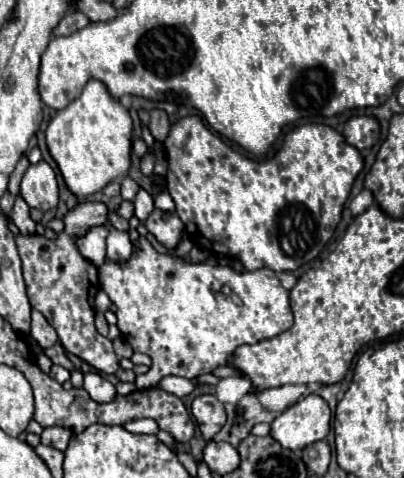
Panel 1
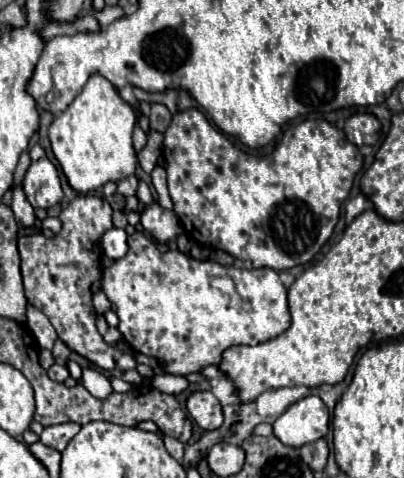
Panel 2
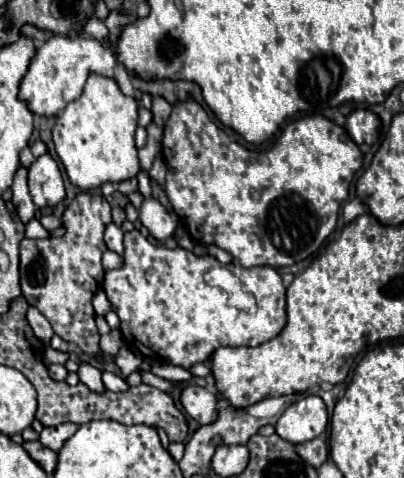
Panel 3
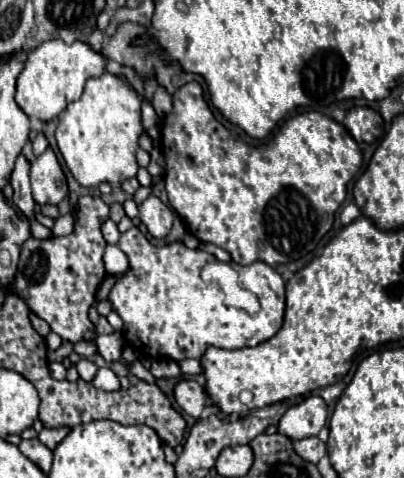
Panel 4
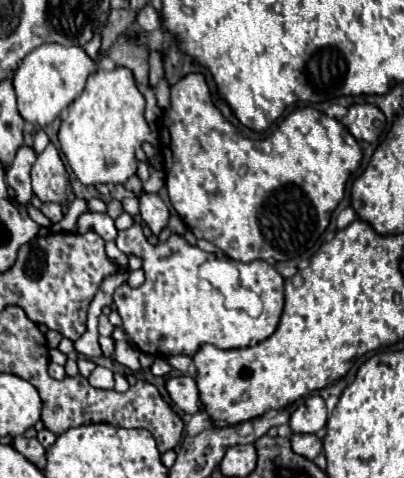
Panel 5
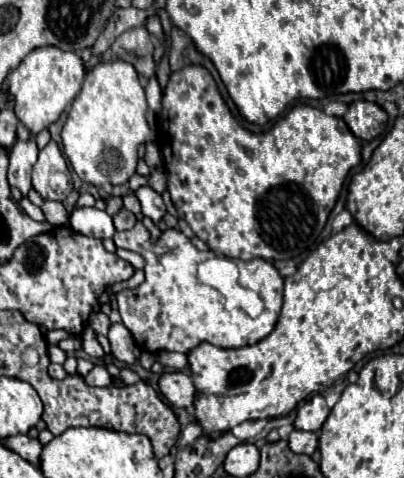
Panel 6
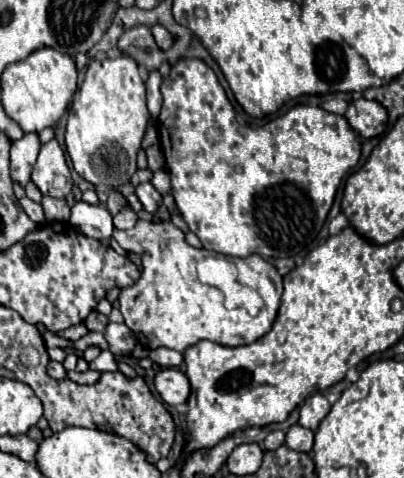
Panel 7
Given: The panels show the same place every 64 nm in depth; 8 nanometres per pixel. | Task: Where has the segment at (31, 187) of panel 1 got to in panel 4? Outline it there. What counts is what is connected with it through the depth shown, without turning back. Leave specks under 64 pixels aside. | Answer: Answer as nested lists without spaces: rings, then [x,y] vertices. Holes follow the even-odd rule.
[[[50,148],[32,162],[30,182],[32,182],[32,196],[40,206],[58,204],[68,194],[62,168]]]

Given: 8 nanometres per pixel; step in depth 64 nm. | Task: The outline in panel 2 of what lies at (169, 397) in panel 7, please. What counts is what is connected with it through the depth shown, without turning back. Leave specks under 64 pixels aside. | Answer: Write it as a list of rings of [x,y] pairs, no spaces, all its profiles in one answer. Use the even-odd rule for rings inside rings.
[[[194,392],[188,398],[186,408],[188,408],[190,416],[198,422],[198,426],[206,432],[220,428],[220,424],[224,422],[222,406],[212,392]]]

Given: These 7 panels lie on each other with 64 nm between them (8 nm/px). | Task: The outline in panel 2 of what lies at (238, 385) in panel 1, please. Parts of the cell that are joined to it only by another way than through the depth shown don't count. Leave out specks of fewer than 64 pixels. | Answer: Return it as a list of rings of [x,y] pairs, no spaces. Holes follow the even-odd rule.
[[[208,366],[202,374],[212,384],[212,392],[218,396],[222,406],[226,406],[226,404],[240,404],[240,396],[234,392],[232,380],[228,380],[228,376],[220,372],[217,366]]]

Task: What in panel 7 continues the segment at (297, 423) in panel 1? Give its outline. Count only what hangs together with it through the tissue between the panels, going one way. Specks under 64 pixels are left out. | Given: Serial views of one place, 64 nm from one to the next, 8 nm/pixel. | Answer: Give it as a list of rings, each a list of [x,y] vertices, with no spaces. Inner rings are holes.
[[[314,394],[314,396],[306,398],[306,402],[300,406],[298,424],[304,428],[310,428],[310,430],[316,430],[328,412],[330,412],[330,404],[324,398],[324,394]]]

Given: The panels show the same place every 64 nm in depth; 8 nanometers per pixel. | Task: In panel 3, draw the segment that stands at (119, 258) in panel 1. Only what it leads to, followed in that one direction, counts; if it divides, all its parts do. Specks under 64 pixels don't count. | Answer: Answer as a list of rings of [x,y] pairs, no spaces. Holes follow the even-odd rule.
[[[108,224],[106,232],[104,232],[104,242],[106,242],[108,250],[112,250],[112,252],[122,256],[122,252],[124,252],[122,240],[124,240],[124,232],[116,224]]]

